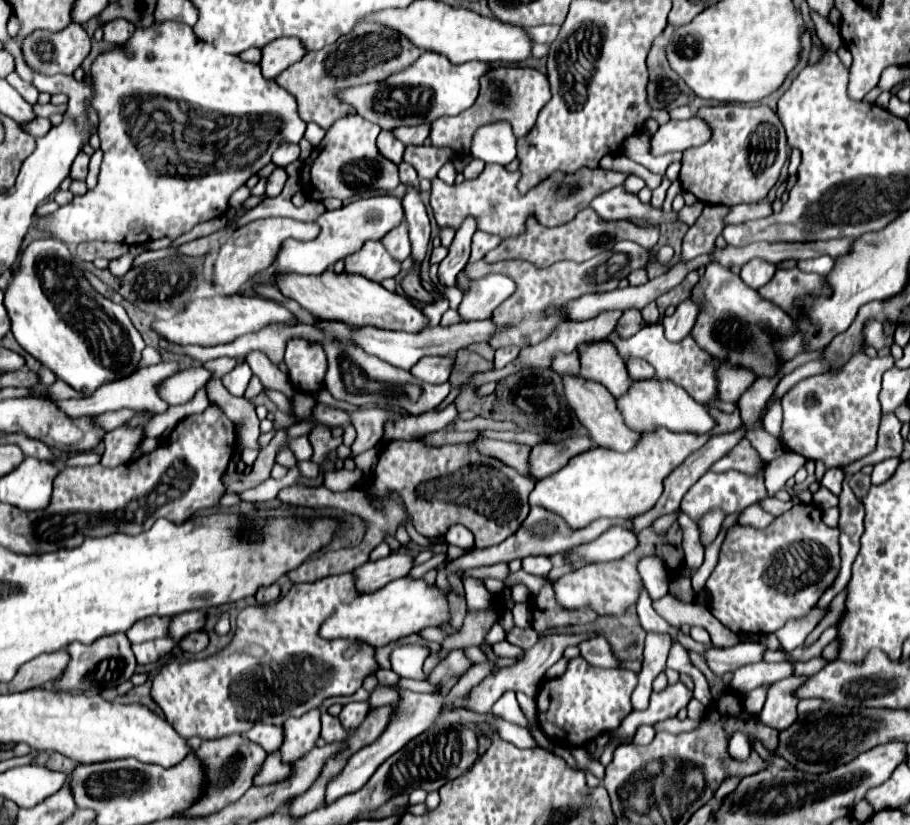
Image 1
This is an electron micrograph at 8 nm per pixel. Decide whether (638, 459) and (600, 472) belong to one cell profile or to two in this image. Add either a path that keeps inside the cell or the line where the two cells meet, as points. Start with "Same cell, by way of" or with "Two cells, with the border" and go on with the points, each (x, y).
Same cell, by way of (606, 477)

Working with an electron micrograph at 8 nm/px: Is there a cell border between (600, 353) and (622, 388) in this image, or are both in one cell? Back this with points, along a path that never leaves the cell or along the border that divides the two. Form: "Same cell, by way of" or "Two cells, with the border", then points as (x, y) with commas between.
Same cell, by way of (610, 373)

